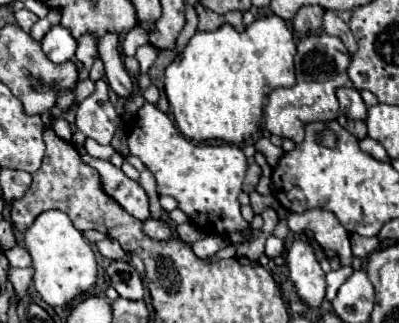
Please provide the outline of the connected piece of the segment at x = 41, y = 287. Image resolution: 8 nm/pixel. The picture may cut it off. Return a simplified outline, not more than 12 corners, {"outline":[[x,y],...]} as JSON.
{"outline":[[60,210],[24,232],[34,286],[66,306],[96,284],[90,242]]}

